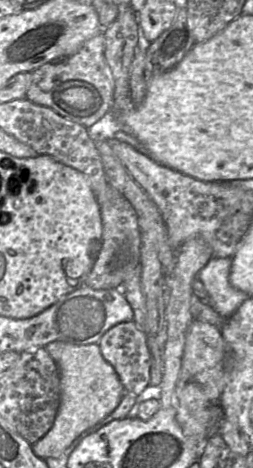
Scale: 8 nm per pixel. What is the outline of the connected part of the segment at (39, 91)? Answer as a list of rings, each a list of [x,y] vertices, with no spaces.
[[[102,31],[87,40],[72,56],[46,63],[32,71],[25,98],[90,128],[113,109],[114,80],[104,57],[104,49],[105,35]]]

